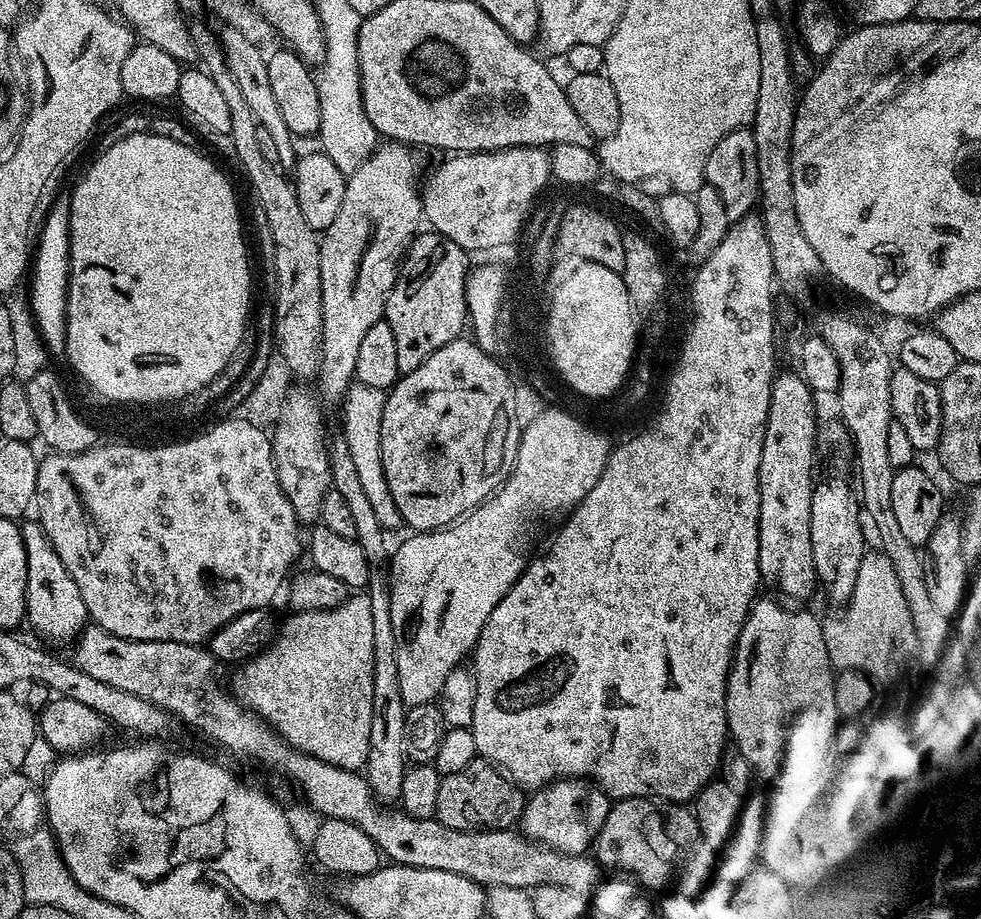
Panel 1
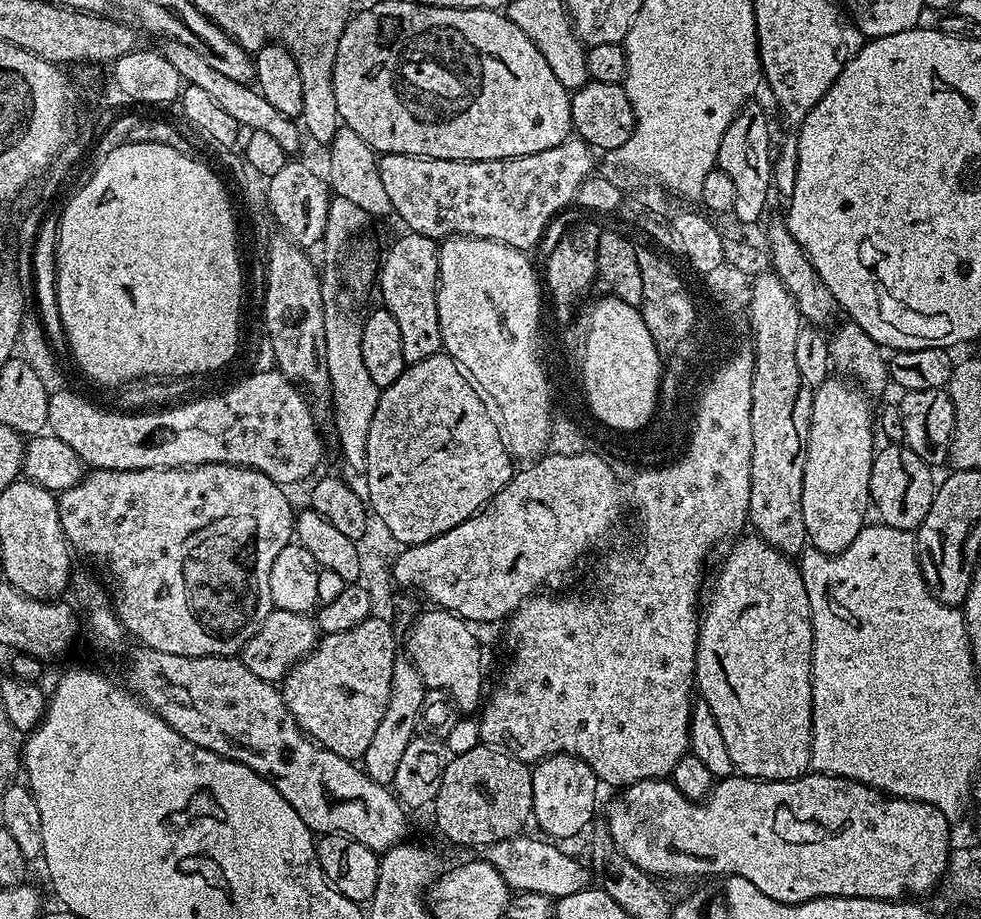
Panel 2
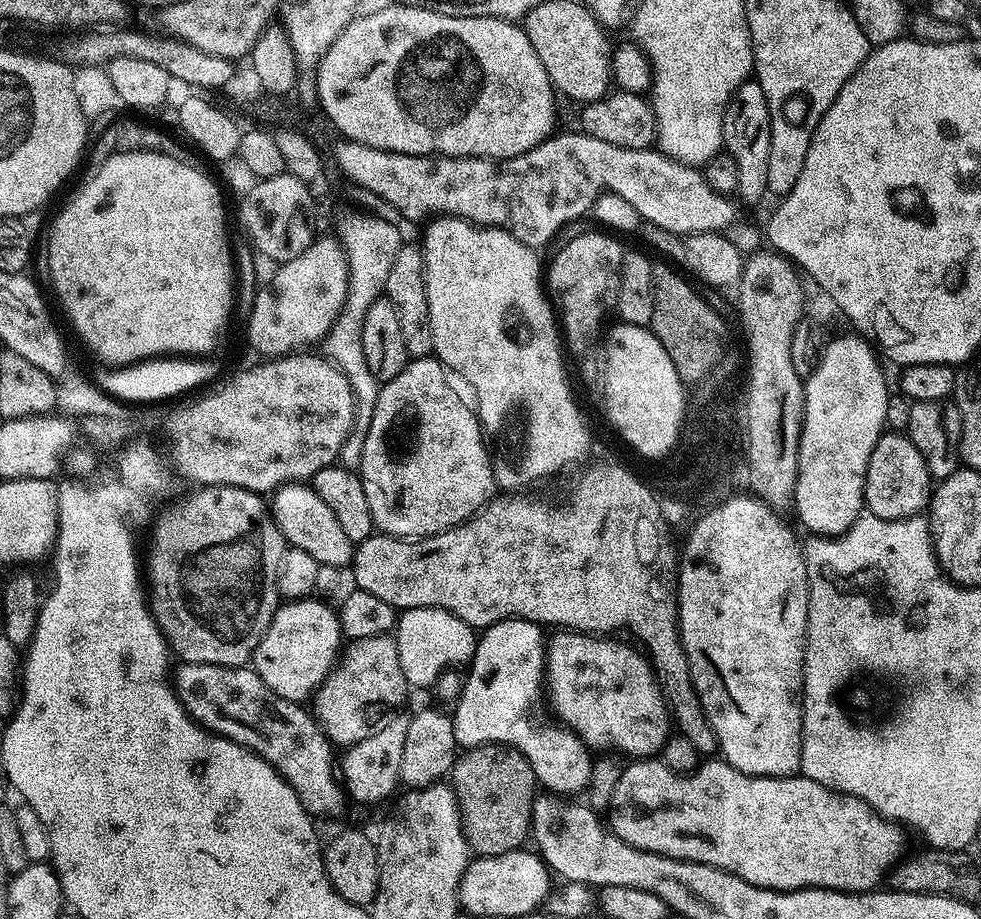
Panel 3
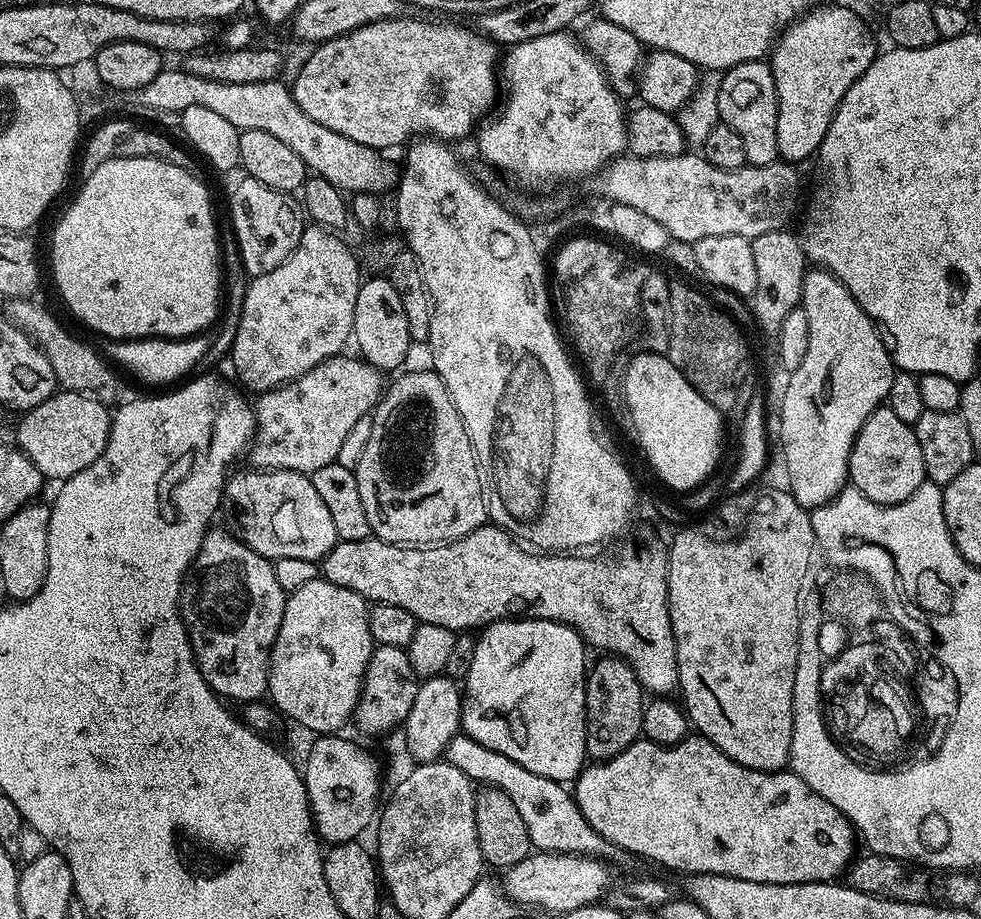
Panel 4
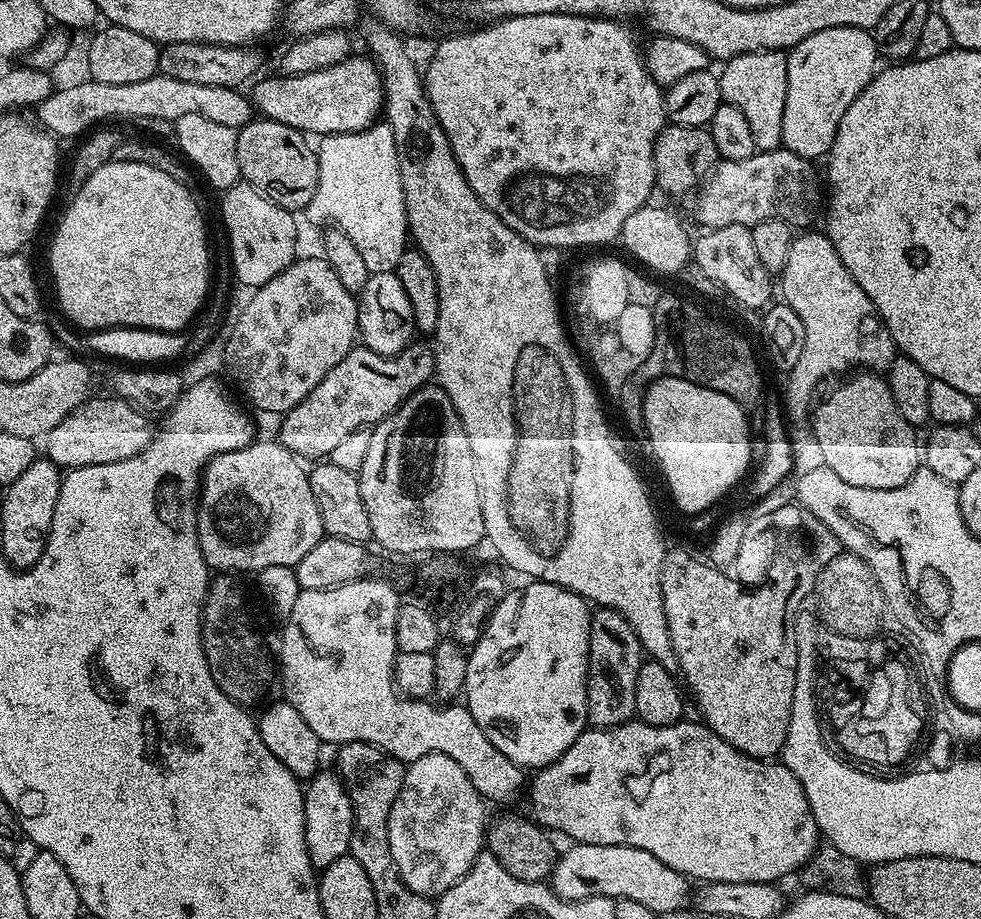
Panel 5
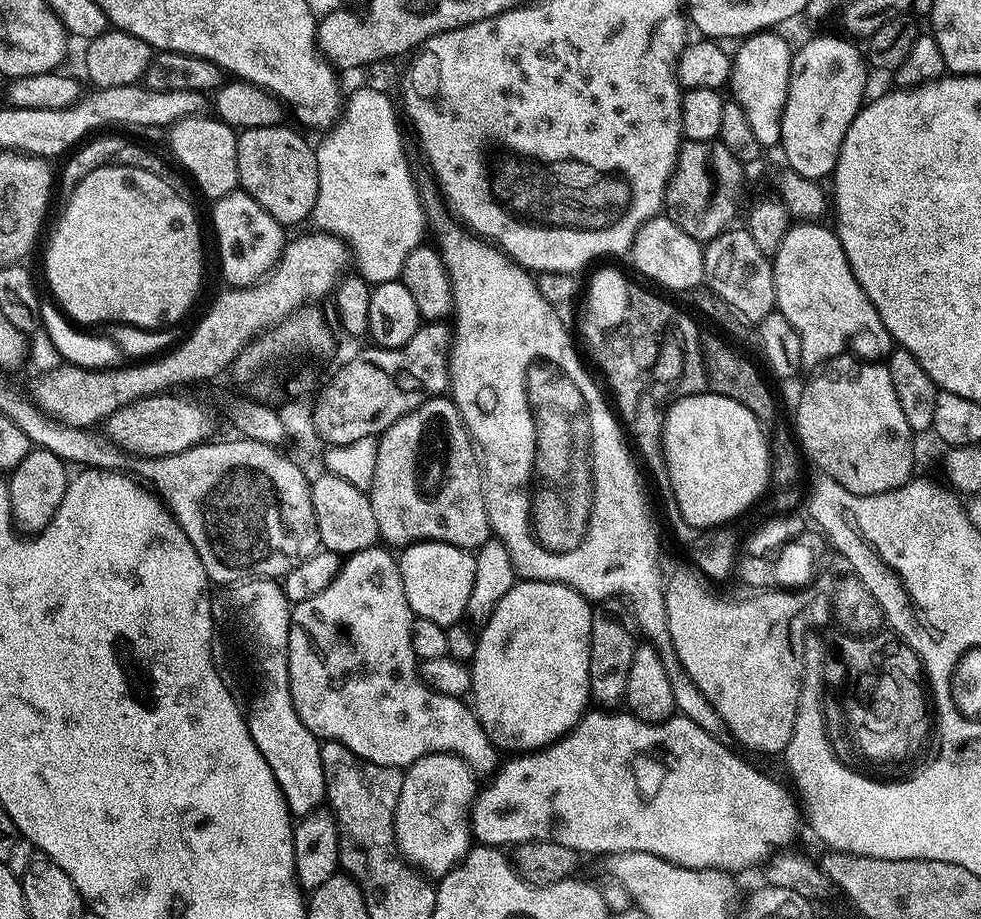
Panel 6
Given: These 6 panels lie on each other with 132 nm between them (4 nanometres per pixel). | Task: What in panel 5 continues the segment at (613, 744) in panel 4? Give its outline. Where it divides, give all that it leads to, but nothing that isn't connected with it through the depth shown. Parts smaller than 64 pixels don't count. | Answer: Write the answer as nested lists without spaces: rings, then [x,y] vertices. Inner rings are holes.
[[[613,608],[593,611],[588,643],[588,722],[591,727],[613,728],[635,717],[634,690],[638,686],[641,663],[640,639],[624,615]]]

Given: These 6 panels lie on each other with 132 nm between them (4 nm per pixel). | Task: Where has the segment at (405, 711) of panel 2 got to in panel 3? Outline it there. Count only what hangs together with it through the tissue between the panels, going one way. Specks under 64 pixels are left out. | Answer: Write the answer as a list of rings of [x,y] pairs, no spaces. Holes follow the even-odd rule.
[[[396,714],[387,722],[381,723],[370,738],[362,738],[362,742],[349,744],[343,749],[344,757],[339,757],[338,772],[344,780],[343,791],[360,804],[376,804],[384,800],[396,784],[401,783],[400,771],[402,770],[402,750],[406,750],[406,730],[408,729],[409,717],[404,714]]]

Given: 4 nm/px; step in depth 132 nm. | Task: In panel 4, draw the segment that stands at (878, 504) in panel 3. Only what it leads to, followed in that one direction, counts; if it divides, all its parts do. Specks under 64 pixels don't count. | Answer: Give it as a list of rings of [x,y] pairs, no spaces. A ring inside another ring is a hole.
[[[887,406],[874,409],[856,435],[856,441],[850,450],[848,478],[851,487],[857,488],[874,502],[906,502],[906,498],[910,498],[918,486],[926,483],[922,446],[918,446],[915,427],[902,422],[902,418],[897,418],[894,410]]]

